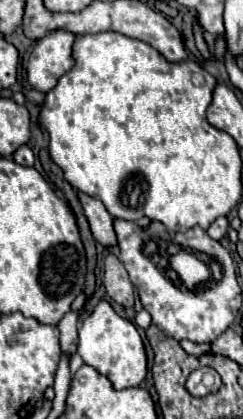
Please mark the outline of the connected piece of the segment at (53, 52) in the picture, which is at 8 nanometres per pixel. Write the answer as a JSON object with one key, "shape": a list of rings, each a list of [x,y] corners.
{"shape":[[[54,31],[36,43],[28,63],[28,81],[32,83],[34,89],[42,93],[50,91],[58,83],[58,79],[72,69],[74,41],[76,41],[74,33]]]}

